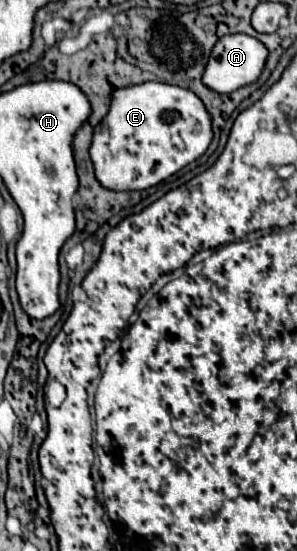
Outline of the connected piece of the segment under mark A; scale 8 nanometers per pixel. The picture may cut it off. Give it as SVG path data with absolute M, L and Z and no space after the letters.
M248 34L222 36L216 42L216 46L214 46L210 58L208 58L208 66L204 70L202 82L206 82L206 86L210 86L218 94L230 94L230 92L234 92L242 86L254 84L264 70L266 58L268 58L268 48L260 40L256 40Z

